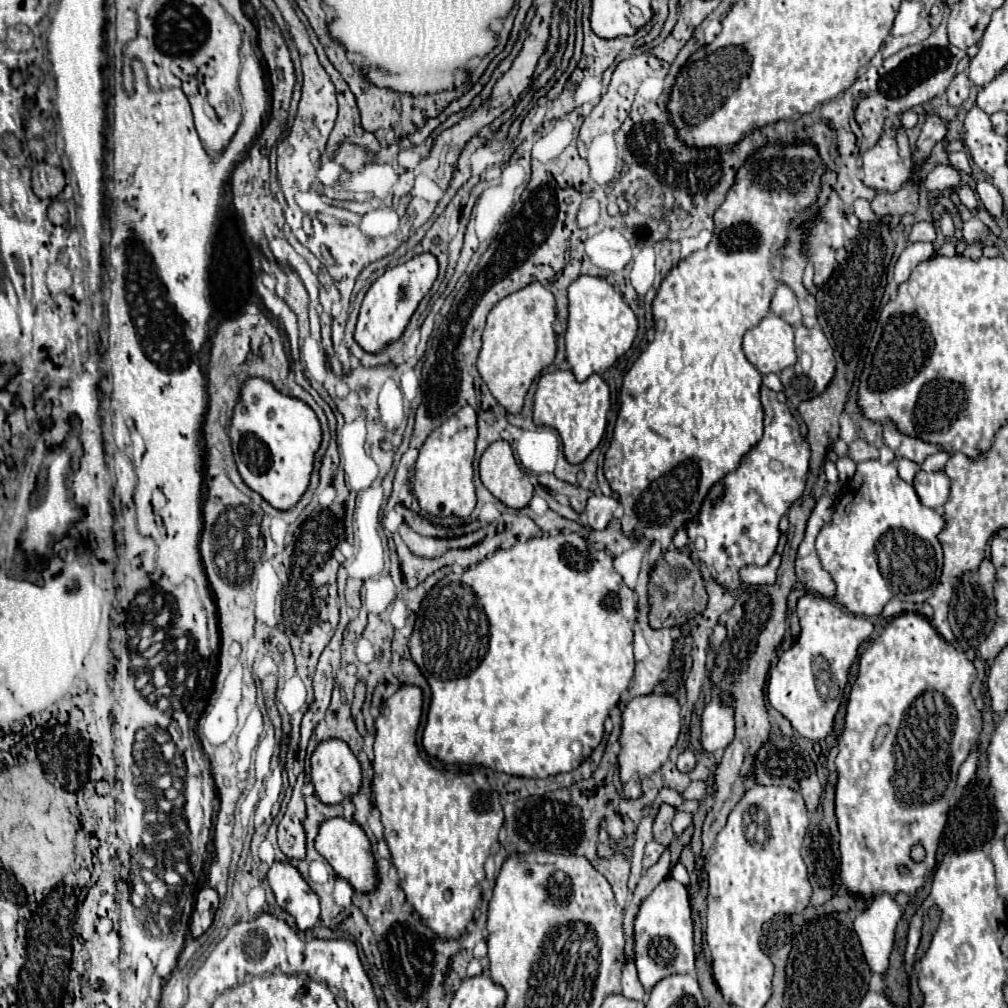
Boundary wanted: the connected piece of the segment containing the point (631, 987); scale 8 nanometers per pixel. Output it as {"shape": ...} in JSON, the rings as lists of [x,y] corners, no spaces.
{"shape":[[[630,961],[624,965],[624,971],[622,971],[622,995],[626,999],[644,999],[646,991],[642,989],[642,983],[638,981],[638,971],[636,971],[636,965]]]}

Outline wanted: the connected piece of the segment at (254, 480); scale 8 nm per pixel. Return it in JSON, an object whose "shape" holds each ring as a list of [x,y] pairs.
{"shape":[[[248,377],[242,383],[238,405],[234,407],[234,413],[230,419],[228,437],[232,441],[234,461],[238,465],[238,471],[244,483],[256,493],[260,493],[262,499],[266,499],[272,507],[282,509],[282,511],[292,509],[298,503],[298,499],[304,495],[310,483],[310,473],[314,467],[314,453],[320,447],[322,431],[320,431],[320,421],[316,413],[302,399],[284,395],[282,391],[278,391],[268,379]]]}

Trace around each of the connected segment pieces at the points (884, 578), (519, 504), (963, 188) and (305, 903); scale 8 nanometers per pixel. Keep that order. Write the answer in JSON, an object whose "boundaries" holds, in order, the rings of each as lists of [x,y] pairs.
{"boundaries":[[[[858,463],[856,475],[836,501],[830,523],[816,537],[820,563],[836,585],[834,601],[866,617],[880,615],[890,599],[924,603],[942,575],[938,541],[942,527],[942,515],[920,503],[914,487],[900,479],[896,465]]],[[[506,441],[492,443],[480,457],[480,481],[498,501],[512,509],[526,507],[534,493],[530,477],[518,467]]],[[[960,185],[960,187],[958,187],[958,195],[960,195],[960,201],[974,213],[974,211],[976,211],[976,205],[978,205],[976,191],[974,191],[970,185]]],[[[274,863],[268,869],[266,881],[274,891],[276,903],[288,911],[300,931],[312,929],[320,917],[318,895],[308,887],[296,867],[290,863]]]]}

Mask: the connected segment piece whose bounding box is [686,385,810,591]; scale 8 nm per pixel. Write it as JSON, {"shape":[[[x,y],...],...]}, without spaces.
{"shape":[[[764,385],[760,387],[760,401],[764,407],[764,437],[750,449],[750,453],[742,459],[740,467],[734,473],[728,473],[710,489],[702,503],[700,513],[686,527],[686,533],[690,537],[688,543],[690,551],[696,553],[698,559],[710,569],[712,579],[718,581],[718,585],[722,585],[728,591],[734,591],[742,585],[740,569],[744,565],[766,565],[770,561],[780,537],[778,521],[790,509],[790,505],[802,495],[806,485],[810,447],[802,439],[796,419],[792,417],[790,409],[776,399],[776,393]]]}

